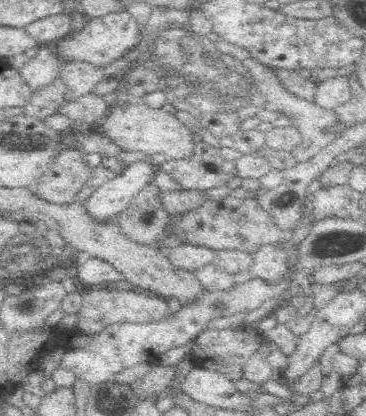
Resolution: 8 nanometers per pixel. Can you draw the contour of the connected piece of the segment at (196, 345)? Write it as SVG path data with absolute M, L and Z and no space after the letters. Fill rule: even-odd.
M208 328L192 341L187 354L200 367L218 371L236 383L242 379L243 366L258 346L256 336L244 330Z

